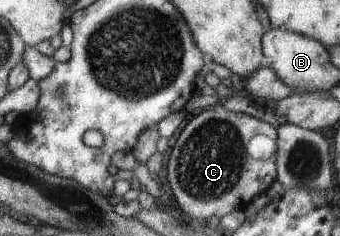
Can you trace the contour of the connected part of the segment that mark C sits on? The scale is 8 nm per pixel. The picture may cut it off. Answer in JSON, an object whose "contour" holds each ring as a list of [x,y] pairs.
{"contour":[[[223,102],[216,103],[213,107],[194,116],[180,133],[177,145],[172,148],[171,161],[168,162],[167,167],[168,180],[181,209],[193,218],[206,220],[217,216],[220,219],[232,211],[243,211],[254,197],[260,193],[266,193],[271,183],[277,181],[278,157],[277,155],[255,157],[253,153],[249,153],[251,141],[259,135],[269,137],[273,143],[277,141],[277,129],[273,125],[249,115],[233,113],[227,110]]]}

